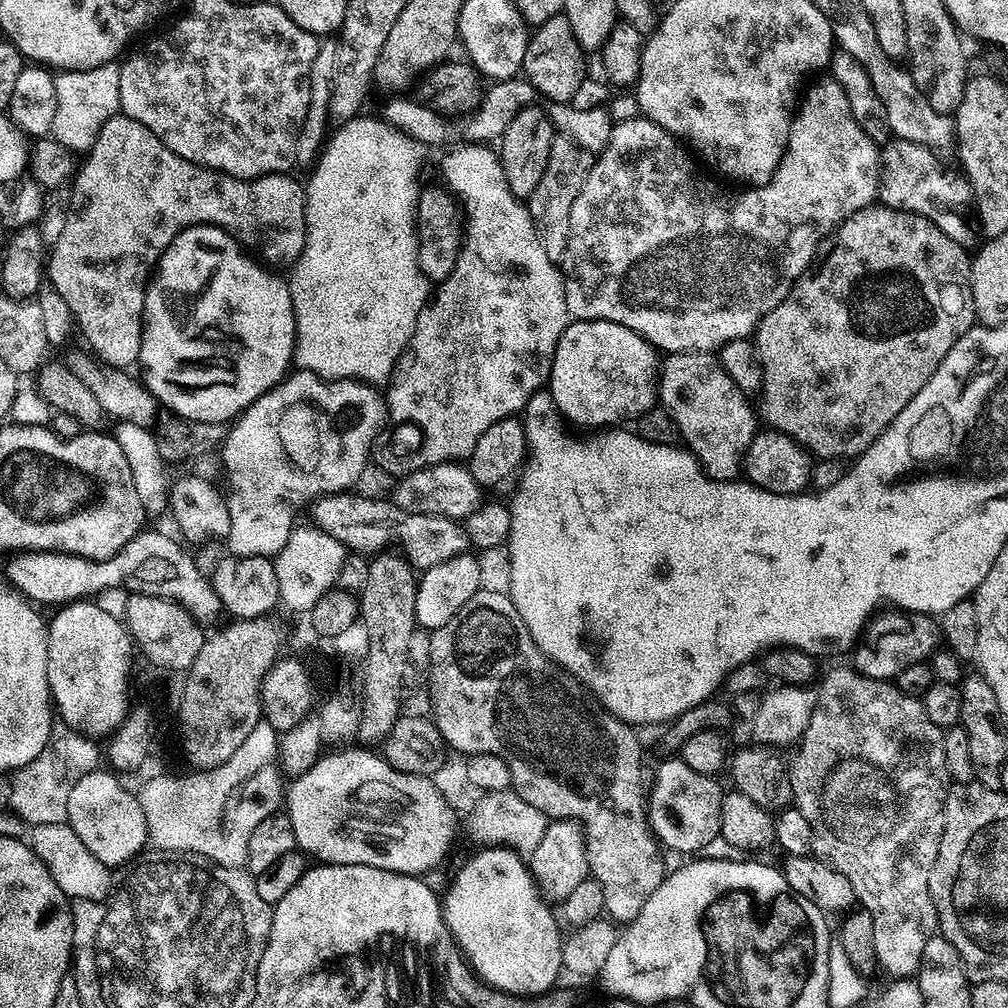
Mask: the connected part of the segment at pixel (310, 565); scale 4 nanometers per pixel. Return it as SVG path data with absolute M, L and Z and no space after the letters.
M293 527L286 546L282 546L282 550L274 558L274 563L278 574L280 604L292 612L307 614L314 602L322 598L322 594L336 587L336 579L346 559L346 549L338 538L334 538L321 528L300 527Z

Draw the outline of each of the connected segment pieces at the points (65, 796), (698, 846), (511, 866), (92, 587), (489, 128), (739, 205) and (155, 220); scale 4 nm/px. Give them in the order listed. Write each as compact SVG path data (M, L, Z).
M57 721L52 728L51 738L43 752L34 762L13 773L11 811L31 825L58 825L67 821L68 801L74 785L86 774L99 767L102 754L91 737Z
M672 758L672 760L664 760L661 762L660 765L656 768L656 777L651 777L650 780L650 791L647 793L646 796L646 803L648 806L648 825L652 827L652 834L656 837L657 841L665 849L673 848L676 852L696 852L692 854L700 854L704 847L707 846L708 843L711 842L713 839L714 841L719 837L720 834L720 806L721 806L721 795L722 795L722 788L719 788L716 785L717 781L713 779L711 776L707 776L706 774L698 774L698 770L690 770L690 766L686 766L686 762L682 762L678 758Z
M484 846L481 852L476 852L460 869L456 872L456 877L452 880L452 885L448 888L448 893L443 893L442 907L444 909L444 921L450 930L450 934L455 938L460 946L460 951L466 957L471 969L484 981L490 988L495 988L498 992L506 992L509 996L518 996L521 998L535 998L541 994L547 993L553 987L552 984L559 976L562 976L564 963L562 962L562 950L564 949L564 940L562 932L560 936L561 921L552 913L553 905L542 895L542 889L532 876L532 869L526 863L519 851L511 846Z
M145 530L135 536L118 552L105 560L91 560L85 556L71 556L69 552L29 552L27 550L17 551L8 560L3 575L9 584L27 598L33 605L52 604L51 606L63 606L75 604L77 600L96 598L99 592L112 592L115 588L125 588L125 593L138 596L162 596L167 600L174 600L183 605L188 612L192 613L197 620L207 622L216 615L221 615L222 609L220 599L211 579L202 577L195 568L193 557L180 540L166 538L159 530Z
M513 78L511 80L497 80L487 85L488 93L479 97L478 103L467 114L459 118L449 118L441 114L435 108L421 104L415 98L409 100L388 100L384 104L383 119L397 131L404 133L411 140L417 140L419 144L431 146L431 144L448 144L453 142L467 142L470 144L484 144L485 142L499 141L504 135L506 126L510 126L510 118L518 114L518 110L529 107L533 103L534 89L527 80Z
M825 78L817 84L811 84L807 85L792 117L788 145L784 147L784 157L772 173L771 182L752 186L747 190L736 190L740 192L723 192L714 181L700 180L700 172L696 169L697 161L695 159L692 161L688 157L689 149L675 136L662 130L662 126L658 126L653 120L637 118L624 120L621 124L620 121L613 123L610 142L593 159L590 174L586 174L586 182L582 182L578 198L574 198L574 206L570 206L570 234L562 261L564 273L562 291L566 294L566 310L569 317L572 320L618 322L618 326L634 330L643 340L649 340L653 348L664 354L673 352L712 354L726 342L751 337L756 327L760 325L760 319L770 314L770 310L774 310L774 306L778 306L782 298L786 298L786 294L792 289L792 283L812 265L820 241L836 225L850 218L850 214L868 207L877 199L876 187L880 185L880 148L858 126L850 110L850 102L837 80Z
M123 114L111 116L103 124L98 130L96 140L88 149L83 160L84 165L81 168L79 165L75 169L74 179L70 184L70 189L72 188L72 209L69 210L68 217L65 218L64 225L61 226L60 233L56 236L56 241L53 244L51 241L50 251L46 256L46 280L62 296L66 306L70 306L72 319L79 335L81 332L88 339L89 346L105 360L103 363L109 369L128 370L131 369L131 364L135 365L139 361L140 343L144 333L144 294L156 265L160 263L160 255L170 247L174 238L178 238L178 234L182 234L182 230L193 228L199 224L213 224L215 228L222 228L225 232L229 232L245 249L251 250L253 253L260 252L261 257L259 256L259 259L265 265L275 266L277 269L291 269L299 260L302 250L306 246L305 185L301 181L299 184L294 178L295 175L279 172L269 176L260 176L257 180L239 180L233 176L227 176L225 172L215 172L213 168L195 164L178 154L174 154L174 150L167 148L150 130L146 130L146 126L142 126L142 122L134 122L134 118Z

